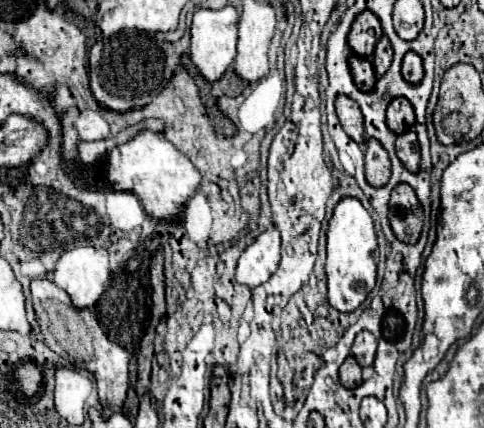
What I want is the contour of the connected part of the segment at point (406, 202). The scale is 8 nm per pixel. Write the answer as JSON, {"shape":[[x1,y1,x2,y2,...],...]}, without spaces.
{"shape":[[397,184,389,200,389,222,401,242,415,244,423,226,421,204,409,184]]}

